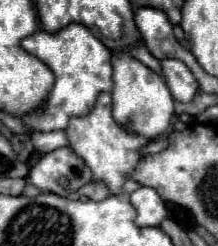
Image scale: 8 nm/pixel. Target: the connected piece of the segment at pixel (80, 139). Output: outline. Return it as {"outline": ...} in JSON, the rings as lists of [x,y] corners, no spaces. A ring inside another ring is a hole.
{"outline":[[[100,93],[94,107],[84,117],[72,117],[66,127],[66,135],[74,153],[80,155],[92,169],[92,179],[104,181],[114,195],[120,195],[126,175],[136,167],[140,159],[140,149],[148,143],[146,137],[130,135],[114,121],[110,93]]]}

